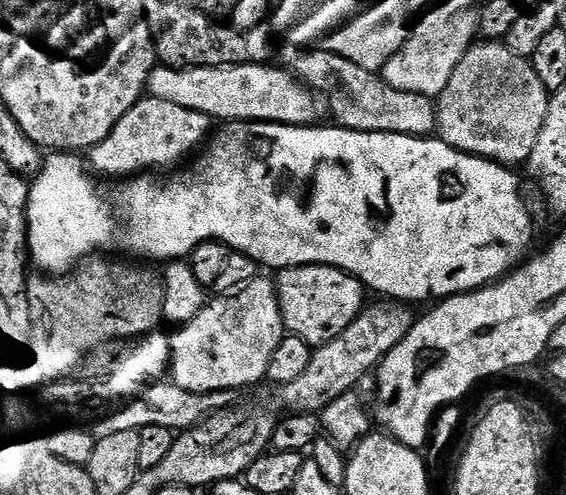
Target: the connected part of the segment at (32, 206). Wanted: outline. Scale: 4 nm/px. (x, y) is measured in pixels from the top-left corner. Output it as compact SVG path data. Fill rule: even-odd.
M227 122L223 128L206 141L205 147L198 153L199 161L188 172L180 176L171 176L162 183L155 182L151 176L139 176L122 183L119 190L119 220L111 213L111 208L99 197L95 189L96 181L92 173L79 161L78 155L69 152L55 152L42 161L38 172L34 173L27 194L27 246L30 259L36 269L47 274L62 274L78 265L84 258L90 257L98 248L111 248L119 236L119 244L128 248L135 256L144 256L147 260L162 262L179 262L190 257L191 251L206 240L220 240L228 248L243 252L253 258L264 269L300 268L303 264L324 264L340 268L350 276L356 276L364 289L380 292L395 302L412 302L427 300L438 302L448 296L459 296L463 292L473 292L476 288L486 288L496 280L503 279L509 272L514 272L521 261L528 255L527 247L531 244L531 212L523 201L523 192L519 189L519 180L512 169L500 166L494 160L483 160L479 156L470 156L468 152L458 152L444 140L438 138L420 138L402 136L392 132L355 132L351 128L330 126L319 128L308 126L294 128L288 124L236 124Z

